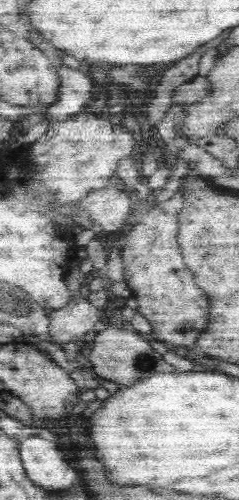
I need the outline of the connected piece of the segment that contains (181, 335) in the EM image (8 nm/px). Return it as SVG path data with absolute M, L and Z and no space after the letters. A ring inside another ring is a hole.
M157 206L150 208L137 223L133 222L130 231L122 234L124 242L118 244L118 255L122 256L124 281L137 302L137 314L144 316L152 326L148 337L168 342L170 346L185 346L191 349L196 338L200 336L200 330L204 329L204 322L208 322L208 298L204 297L204 292L196 287L192 274L184 265L182 250L176 242L176 230L178 225L175 216L164 214L164 211Z

